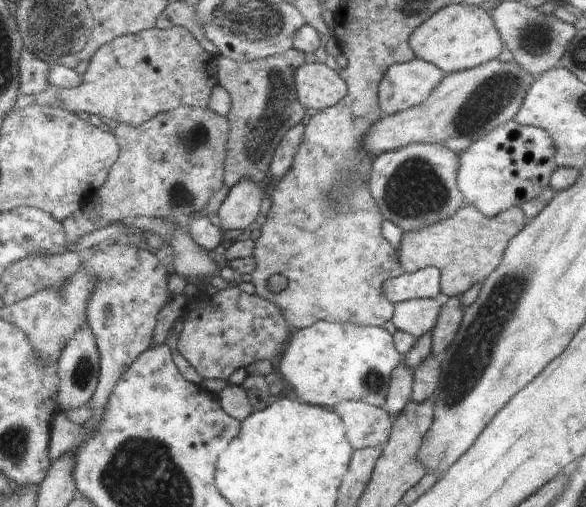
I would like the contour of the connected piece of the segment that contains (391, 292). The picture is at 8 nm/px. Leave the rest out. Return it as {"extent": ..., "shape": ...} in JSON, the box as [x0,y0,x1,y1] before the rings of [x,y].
{"extent":[382,266,441,303],"shape":[[[428,266],[415,272],[387,279],[382,286],[383,294],[393,303],[420,298],[440,299],[441,271],[434,266]]]}

